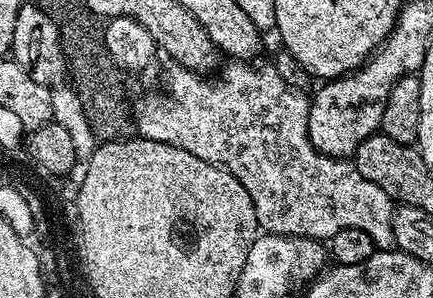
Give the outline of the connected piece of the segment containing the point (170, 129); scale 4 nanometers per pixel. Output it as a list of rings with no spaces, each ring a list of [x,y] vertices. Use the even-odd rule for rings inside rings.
[[[235,59],[229,60],[227,64],[228,66],[224,70],[222,70],[223,68],[219,70],[219,73],[221,72],[220,77],[214,77],[216,75],[201,75],[181,65],[169,64],[169,69],[164,73],[164,89],[168,92],[168,97],[148,97],[141,105],[138,105],[134,113],[135,132],[139,136],[151,141],[170,143],[174,147],[182,147],[186,151],[198,155],[198,159],[202,159],[206,163],[223,166],[223,168],[227,169],[230,175],[234,175],[234,179],[238,179],[238,183],[242,183],[242,187],[246,187],[250,200],[254,202],[254,215],[258,219],[263,232],[277,233],[287,237],[309,237],[315,241],[323,242],[338,231],[342,231],[342,227],[359,227],[360,230],[366,231],[370,235],[370,239],[374,239],[377,250],[393,248],[396,240],[394,239],[394,227],[392,226],[392,210],[394,208],[392,198],[386,195],[386,191],[382,191],[382,187],[370,183],[370,179],[365,179],[362,171],[358,171],[351,160],[322,155],[312,146],[308,138],[309,98],[301,90],[287,85],[282,79],[282,75],[276,73],[275,68],[255,69],[257,67],[255,64]]]

